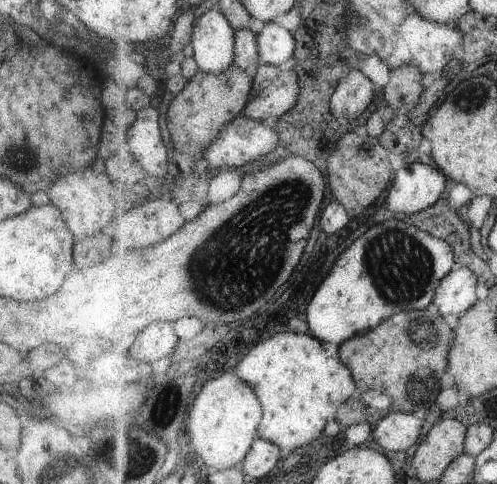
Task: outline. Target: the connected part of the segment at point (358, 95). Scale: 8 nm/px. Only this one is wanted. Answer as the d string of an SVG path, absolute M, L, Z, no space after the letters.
M354 69L334 93L331 110L338 118L356 122L379 95L377 85L364 72Z

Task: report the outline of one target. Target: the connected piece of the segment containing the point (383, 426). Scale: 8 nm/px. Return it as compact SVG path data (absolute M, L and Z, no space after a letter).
M388 411L374 418L375 442L386 450L406 452L418 444L425 419L417 413Z

